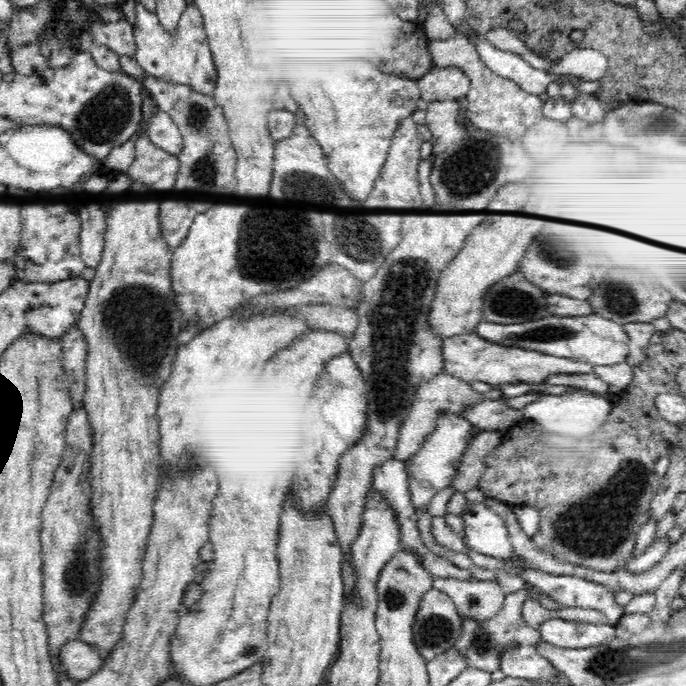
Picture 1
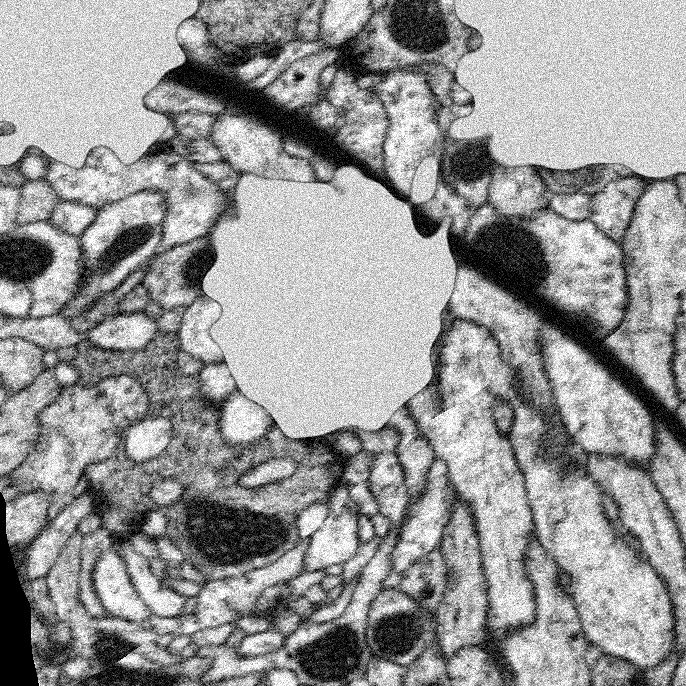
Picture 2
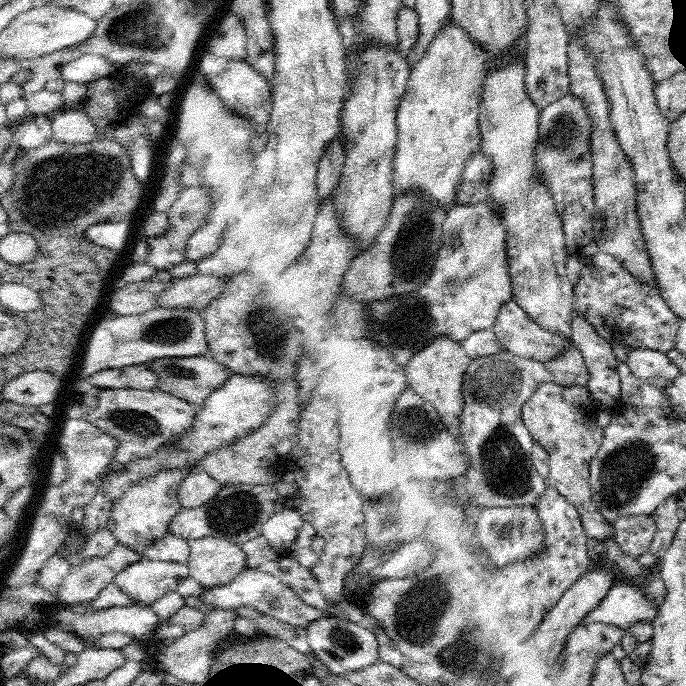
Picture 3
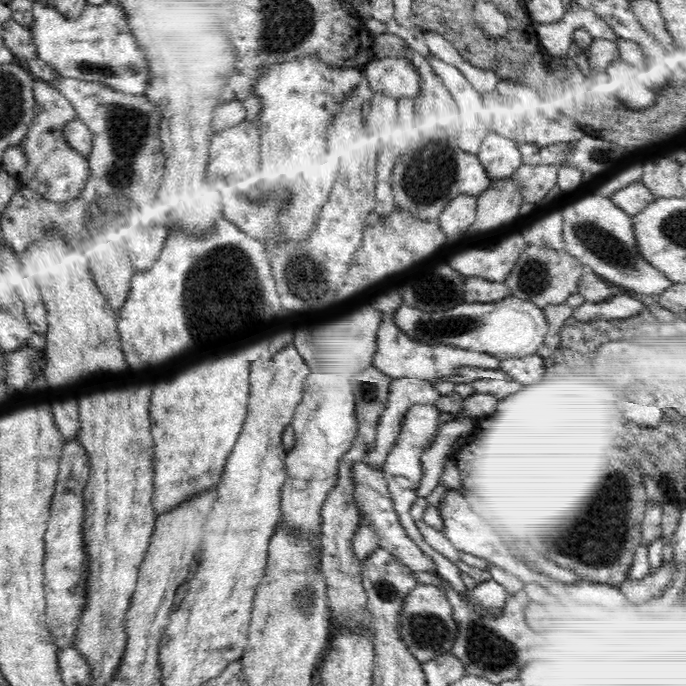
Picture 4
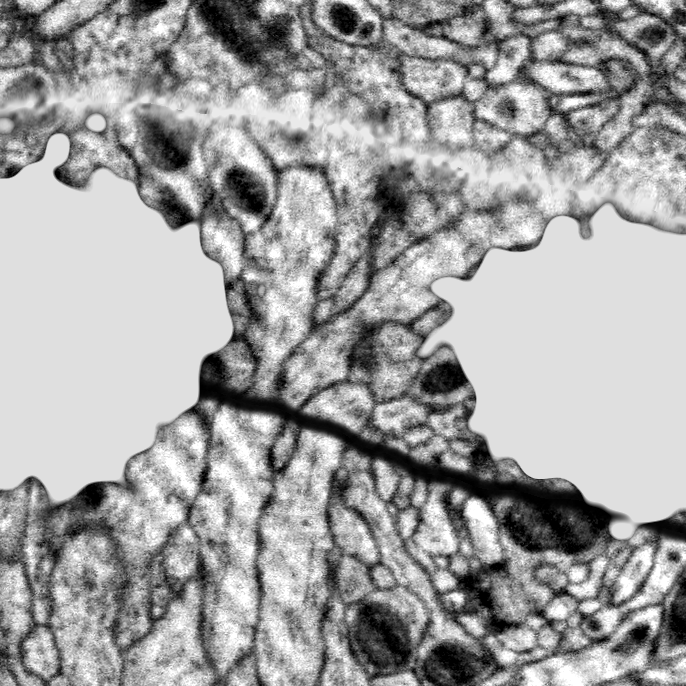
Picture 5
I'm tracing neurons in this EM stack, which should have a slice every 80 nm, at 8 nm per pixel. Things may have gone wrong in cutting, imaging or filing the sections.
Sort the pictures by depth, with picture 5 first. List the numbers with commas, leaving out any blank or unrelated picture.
5, 3, 2, 4, 1

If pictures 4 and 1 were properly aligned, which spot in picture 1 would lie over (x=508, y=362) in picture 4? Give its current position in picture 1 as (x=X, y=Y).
(x=590, y=367)

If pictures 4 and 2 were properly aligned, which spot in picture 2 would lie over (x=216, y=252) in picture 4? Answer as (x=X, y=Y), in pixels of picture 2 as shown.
(x=503, y=221)

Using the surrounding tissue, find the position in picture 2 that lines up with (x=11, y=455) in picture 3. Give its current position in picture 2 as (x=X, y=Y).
(x=80, y=269)

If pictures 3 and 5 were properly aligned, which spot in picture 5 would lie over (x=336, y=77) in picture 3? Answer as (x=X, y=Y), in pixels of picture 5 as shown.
(x=264, y=522)

